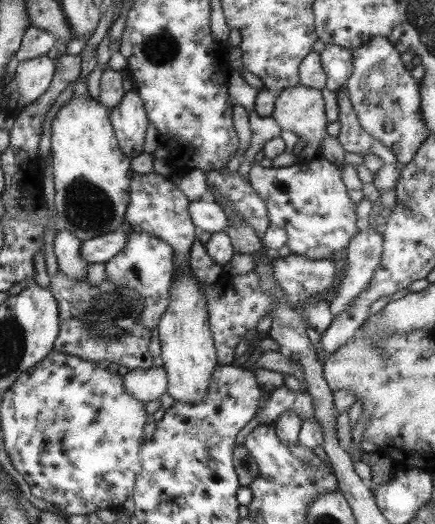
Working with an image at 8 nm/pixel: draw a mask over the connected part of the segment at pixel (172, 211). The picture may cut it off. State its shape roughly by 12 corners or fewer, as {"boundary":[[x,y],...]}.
{"boundary":[[132,171],[125,221],[187,266],[189,200],[167,176]]}

